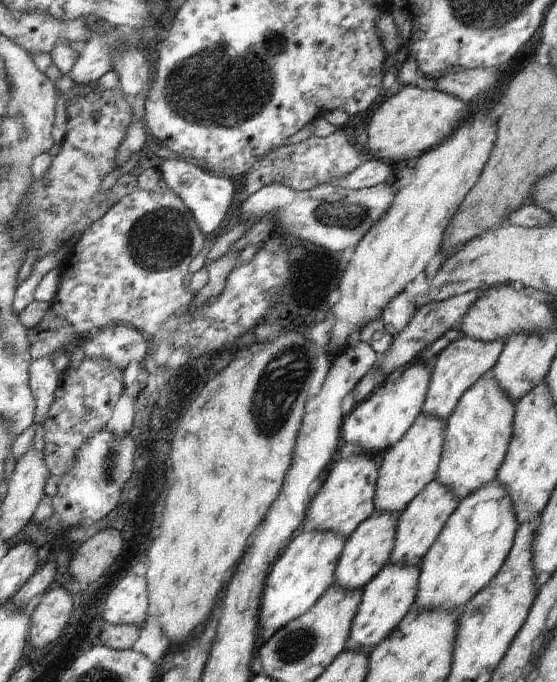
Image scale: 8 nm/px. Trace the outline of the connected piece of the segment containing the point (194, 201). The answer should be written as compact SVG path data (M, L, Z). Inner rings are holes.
M159 158L159 160L159 172L161 172L164 182L183 199L183 202L186 202L195 215L201 230L205 234L217 232L217 228L221 226L221 222L225 220L225 216L233 204L233 196L235 196L233 180L206 171L203 167L186 162L185 159Z

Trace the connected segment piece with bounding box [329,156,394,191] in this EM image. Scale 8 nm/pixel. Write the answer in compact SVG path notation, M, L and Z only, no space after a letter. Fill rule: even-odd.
M366 156L363 164L351 172L348 177L330 180L329 184L359 191L391 182L393 178L393 168L389 166L389 163Z

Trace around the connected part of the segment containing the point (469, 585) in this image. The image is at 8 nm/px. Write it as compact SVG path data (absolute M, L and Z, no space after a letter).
M497 479L462 498L438 540L423 557L414 607L461 610L467 601L497 576L513 548L518 523L510 495Z

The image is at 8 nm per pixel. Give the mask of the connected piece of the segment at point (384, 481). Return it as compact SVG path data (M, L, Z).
M421 413L407 431L405 437L384 453L382 469L379 470L376 488L376 508L379 511L401 514L426 486L438 478L446 444L446 422L435 415Z

